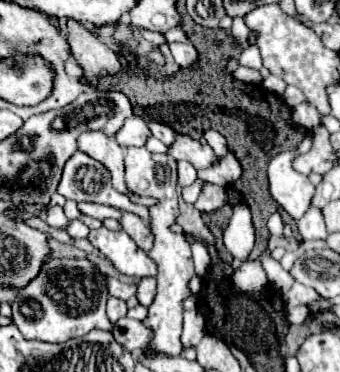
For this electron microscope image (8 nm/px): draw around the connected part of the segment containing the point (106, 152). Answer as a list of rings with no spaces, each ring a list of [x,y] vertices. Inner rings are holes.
[[[88,130],[78,136],[78,150],[102,162],[110,170],[116,190],[128,194],[124,186],[124,150],[118,146],[114,138],[108,138],[100,130]]]

